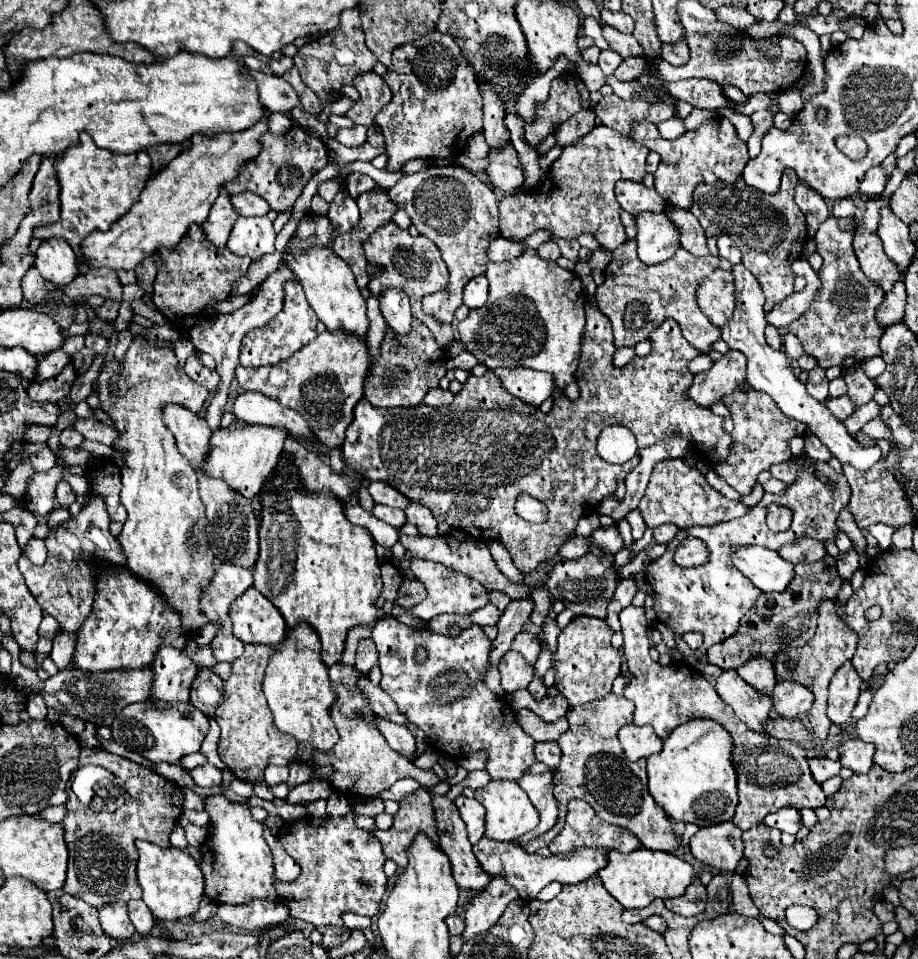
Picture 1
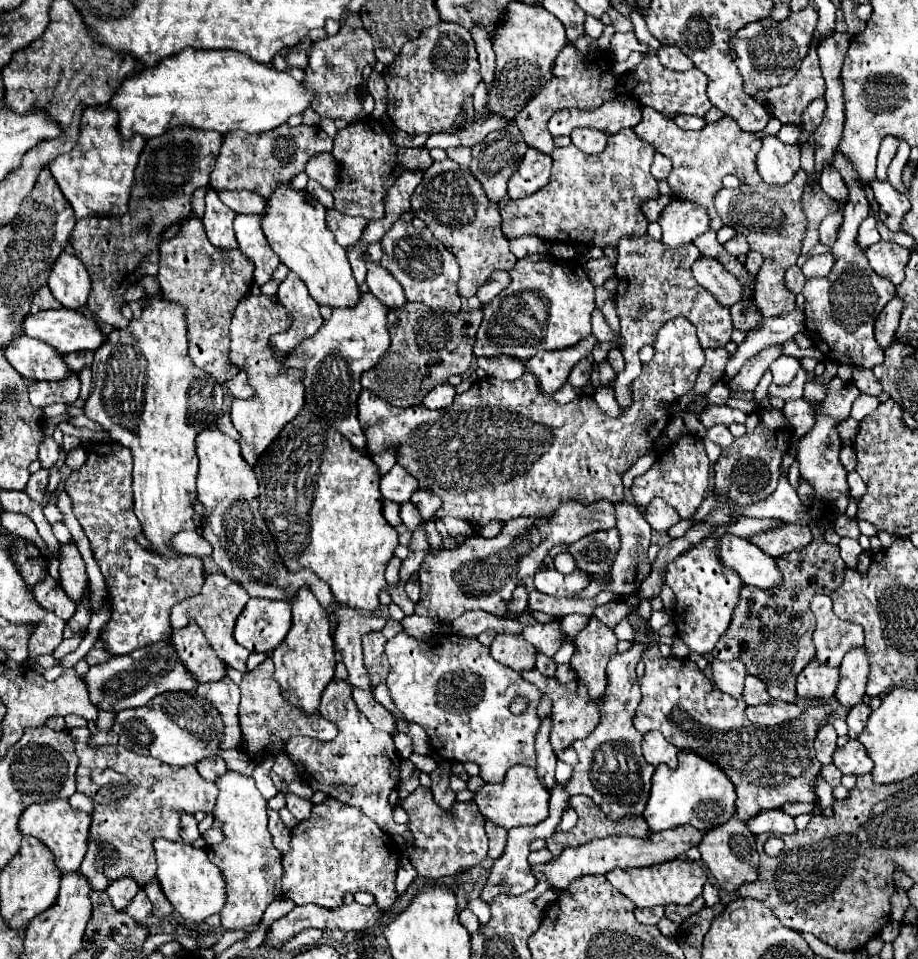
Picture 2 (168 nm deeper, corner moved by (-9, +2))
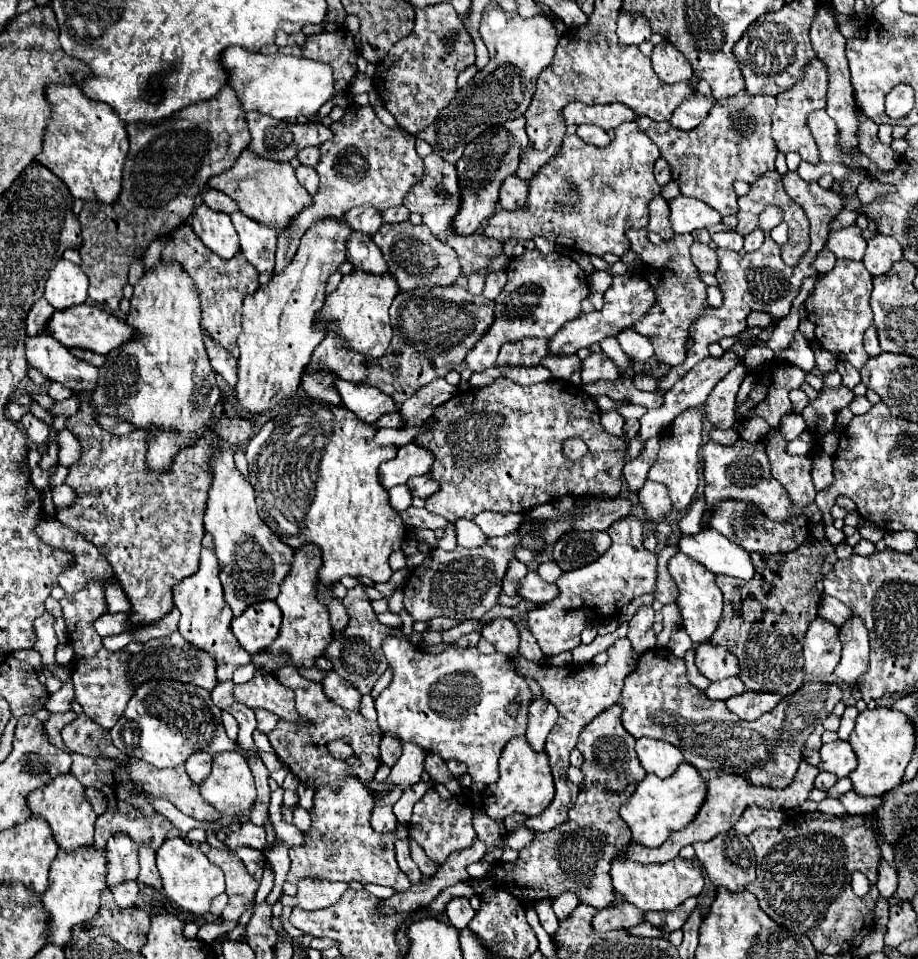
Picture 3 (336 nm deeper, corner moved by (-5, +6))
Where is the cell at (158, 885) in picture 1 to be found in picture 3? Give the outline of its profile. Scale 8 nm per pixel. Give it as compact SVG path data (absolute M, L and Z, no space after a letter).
M168 837L162 847L156 851L156 863L162 877L162 885L168 893L168 897L180 905L182 909L204 915L210 909L210 901L224 893L224 875L222 869L208 861L208 857L192 843L188 843L182 837Z

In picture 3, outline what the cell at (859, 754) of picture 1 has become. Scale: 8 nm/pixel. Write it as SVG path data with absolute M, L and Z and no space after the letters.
M834 741L828 745L822 745L820 749L820 771L834 773L836 777L848 777L850 771L856 767L856 755L848 741Z

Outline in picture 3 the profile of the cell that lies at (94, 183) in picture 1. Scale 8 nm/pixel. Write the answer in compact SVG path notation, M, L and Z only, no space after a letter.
M52 83L46 87L46 101L52 105L52 115L44 131L44 149L36 161L56 173L76 199L114 203L128 151L128 133L122 119L106 103L86 99L78 85Z

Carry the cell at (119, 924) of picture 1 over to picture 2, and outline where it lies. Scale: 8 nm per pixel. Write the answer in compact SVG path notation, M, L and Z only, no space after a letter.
M122 877L118 881L114 881L106 893L110 897L110 901L114 903L114 907L118 907L118 911L124 911L130 905L130 899L134 899L134 895L138 893L138 883L134 883L132 877Z

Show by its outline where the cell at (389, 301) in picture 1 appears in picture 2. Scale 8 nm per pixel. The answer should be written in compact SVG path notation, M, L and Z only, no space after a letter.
M366 257L366 265L368 265L366 285L370 287L370 293L374 293L388 307L388 311L404 307L408 299L402 287L392 279L392 275L382 265L374 265L368 257Z

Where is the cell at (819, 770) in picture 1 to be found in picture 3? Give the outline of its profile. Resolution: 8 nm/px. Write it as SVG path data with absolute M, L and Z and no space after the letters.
M822 771L822 773L818 773L818 777L816 777L816 781L814 781L814 787L828 791L828 789L832 789L832 787L836 785L836 781L838 781L838 777Z

